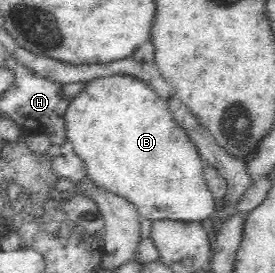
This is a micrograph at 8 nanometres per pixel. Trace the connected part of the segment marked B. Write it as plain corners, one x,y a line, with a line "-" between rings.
116,75
103,79
94,79
86,84
83,91
78,93
72,104
68,107
65,114
65,121
67,122
67,135
69,141
73,144
74,153
80,157
84,164
87,174
90,178
95,178
102,186
108,190
115,192
118,196
127,198
135,207
138,216
141,219
148,218
152,221
182,221
185,223
201,223
206,224
210,222
212,216
216,214
216,199
213,192
208,188
206,177
204,176
204,161
200,157
199,151
186,134
179,126
176,126
168,105
166,98
160,96
149,84
138,80
132,76

